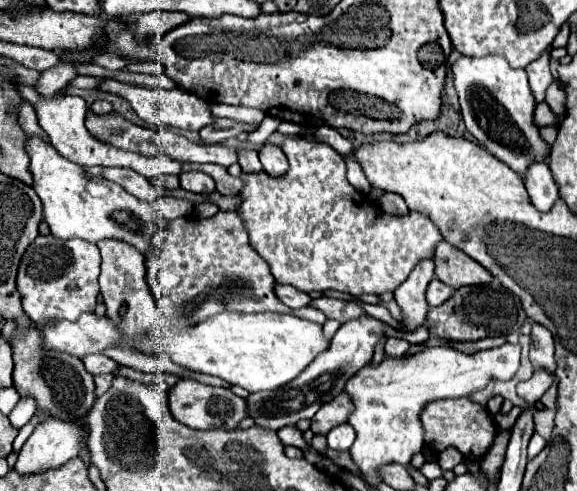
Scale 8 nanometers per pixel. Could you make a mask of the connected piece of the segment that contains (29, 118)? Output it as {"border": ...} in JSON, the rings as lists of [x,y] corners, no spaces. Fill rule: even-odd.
{"border":[[[24,101],[24,103],[20,105],[20,111],[18,111],[18,121],[20,121],[22,129],[24,129],[28,135],[32,135],[34,131],[42,131],[42,129],[38,127],[36,115],[32,113],[32,107],[28,105],[28,101]]]}

